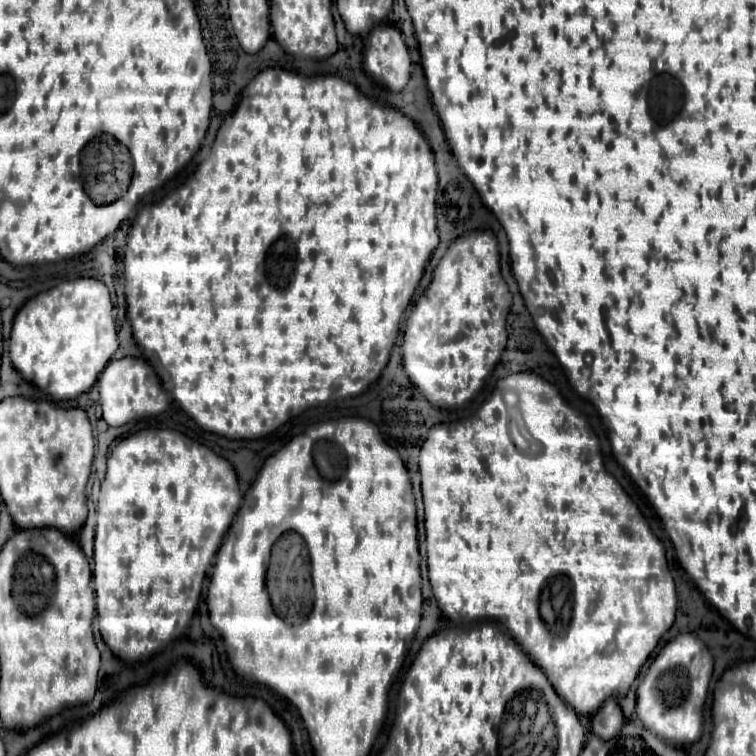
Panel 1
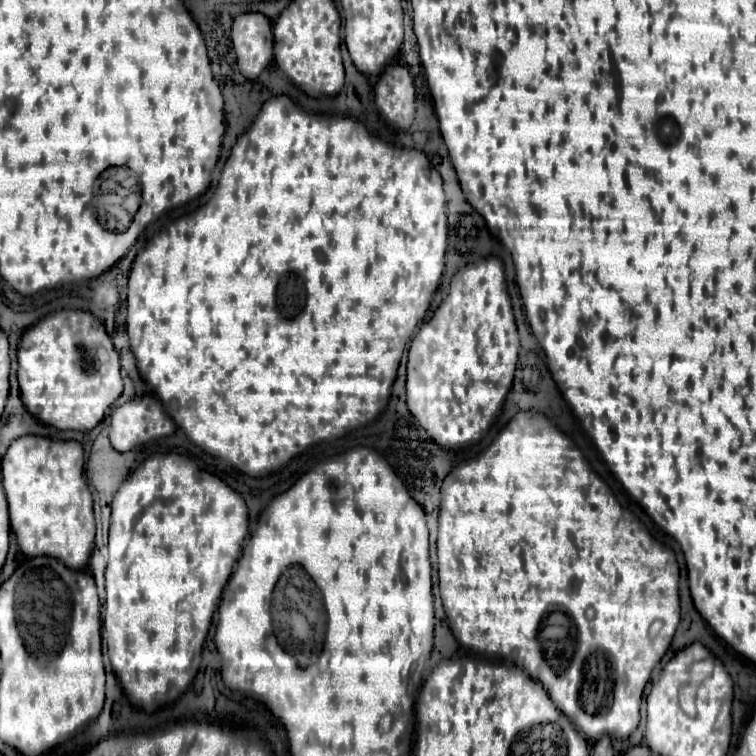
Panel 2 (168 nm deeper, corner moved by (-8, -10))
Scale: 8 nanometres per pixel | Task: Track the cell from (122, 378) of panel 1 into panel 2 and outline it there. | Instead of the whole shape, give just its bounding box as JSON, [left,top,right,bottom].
[110,396,174,452]

